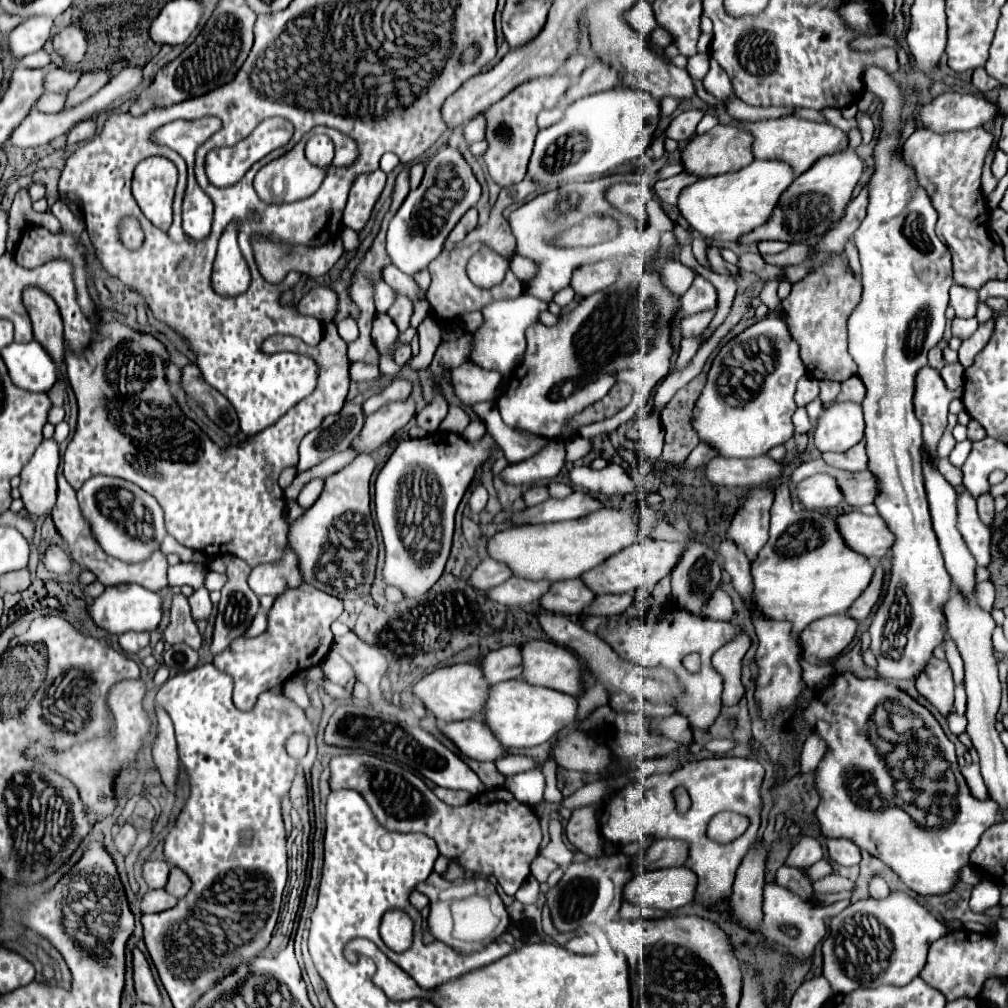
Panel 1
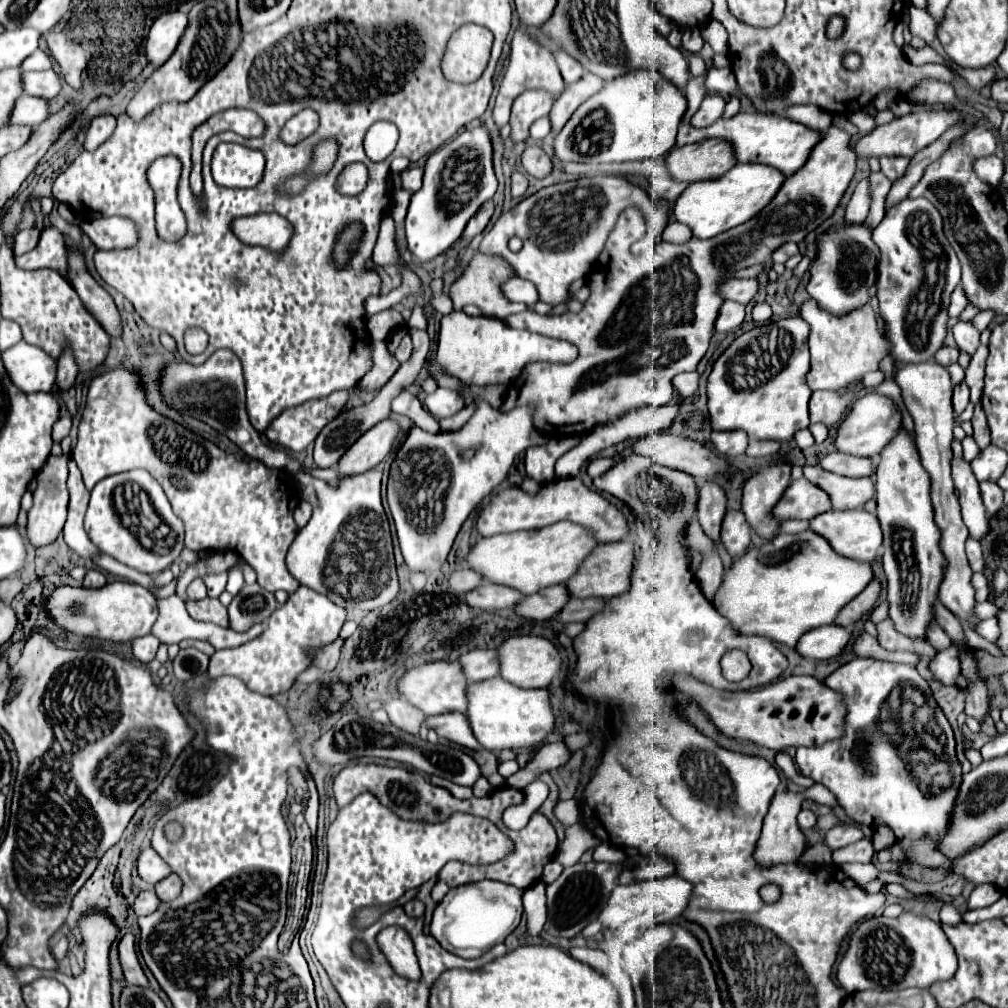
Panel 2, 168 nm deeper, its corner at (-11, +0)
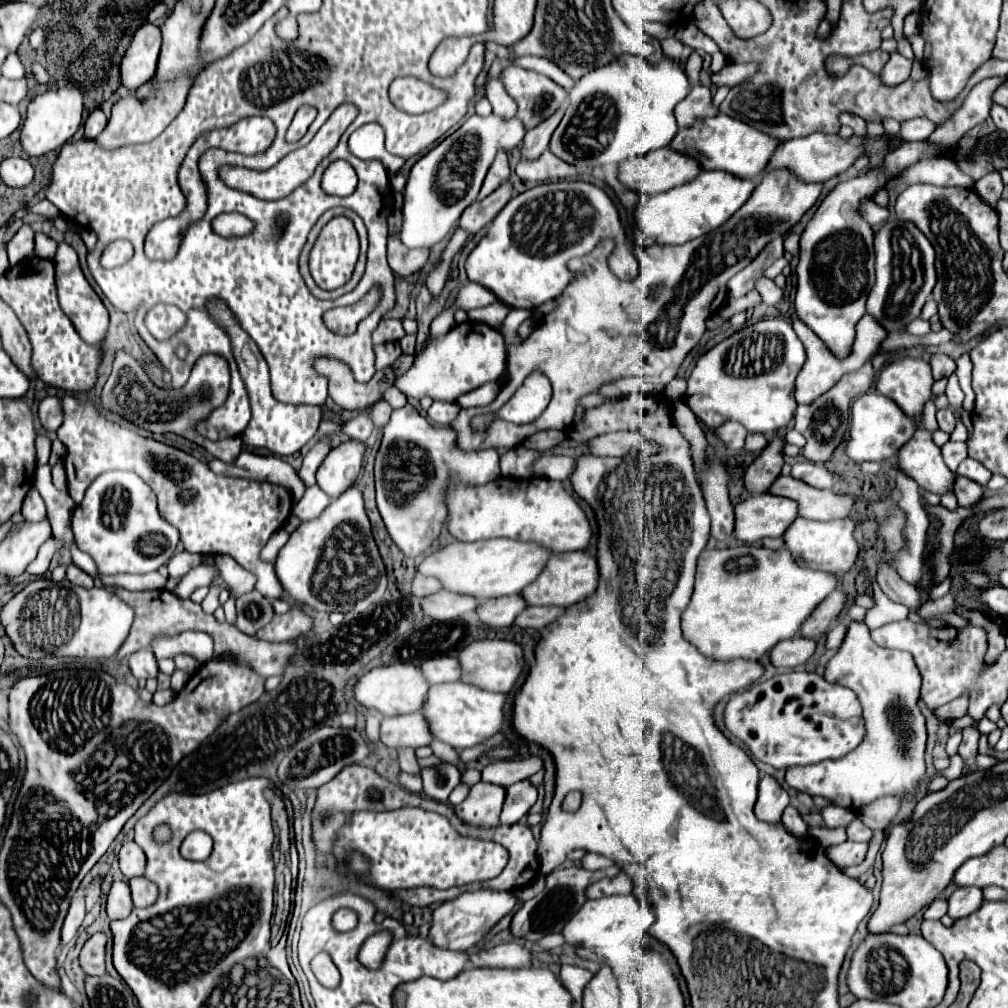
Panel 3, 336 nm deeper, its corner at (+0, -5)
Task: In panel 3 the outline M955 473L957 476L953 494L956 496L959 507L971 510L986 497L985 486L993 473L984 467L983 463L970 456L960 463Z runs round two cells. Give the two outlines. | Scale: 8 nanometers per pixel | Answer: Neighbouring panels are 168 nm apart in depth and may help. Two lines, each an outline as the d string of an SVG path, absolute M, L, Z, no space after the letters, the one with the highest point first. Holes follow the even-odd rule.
M970 456L960 463L955 473L957 476L967 477L971 481L979 483L982 487L985 487L988 481L990 481L990 477L993 476L993 473L990 472L988 468L984 467L983 463L980 463L980 461L976 459L972 459Z
M956 476L953 494L956 496L959 507L971 510L986 497L987 491L985 487L967 477Z

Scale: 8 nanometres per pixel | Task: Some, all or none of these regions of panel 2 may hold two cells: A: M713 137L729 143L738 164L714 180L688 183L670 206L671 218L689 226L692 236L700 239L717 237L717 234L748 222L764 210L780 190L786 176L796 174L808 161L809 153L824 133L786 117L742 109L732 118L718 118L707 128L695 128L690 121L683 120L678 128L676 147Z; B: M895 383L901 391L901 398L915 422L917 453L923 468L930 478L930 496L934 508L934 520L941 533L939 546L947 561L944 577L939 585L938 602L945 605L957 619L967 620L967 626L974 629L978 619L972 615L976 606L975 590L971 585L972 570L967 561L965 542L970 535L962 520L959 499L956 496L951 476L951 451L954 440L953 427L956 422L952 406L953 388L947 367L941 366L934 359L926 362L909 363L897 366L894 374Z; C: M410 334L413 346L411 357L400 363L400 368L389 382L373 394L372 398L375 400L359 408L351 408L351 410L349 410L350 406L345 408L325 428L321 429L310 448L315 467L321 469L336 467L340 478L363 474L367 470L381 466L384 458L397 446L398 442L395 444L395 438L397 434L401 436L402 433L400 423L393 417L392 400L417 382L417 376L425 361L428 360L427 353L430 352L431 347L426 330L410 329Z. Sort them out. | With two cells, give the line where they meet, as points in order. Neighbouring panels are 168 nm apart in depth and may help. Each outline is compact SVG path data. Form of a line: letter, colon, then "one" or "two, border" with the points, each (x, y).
A: two, border (738, 163), (764, 163), (786, 175)
B: one
C: two, border (392, 416), (378, 421), (367, 429), (340, 456), (335, 464), (336, 466)

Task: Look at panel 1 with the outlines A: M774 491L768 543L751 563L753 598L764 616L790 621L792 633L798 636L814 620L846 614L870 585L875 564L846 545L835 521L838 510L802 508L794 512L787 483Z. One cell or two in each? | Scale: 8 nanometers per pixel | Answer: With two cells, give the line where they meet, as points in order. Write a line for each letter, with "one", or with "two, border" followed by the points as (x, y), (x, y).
A: one

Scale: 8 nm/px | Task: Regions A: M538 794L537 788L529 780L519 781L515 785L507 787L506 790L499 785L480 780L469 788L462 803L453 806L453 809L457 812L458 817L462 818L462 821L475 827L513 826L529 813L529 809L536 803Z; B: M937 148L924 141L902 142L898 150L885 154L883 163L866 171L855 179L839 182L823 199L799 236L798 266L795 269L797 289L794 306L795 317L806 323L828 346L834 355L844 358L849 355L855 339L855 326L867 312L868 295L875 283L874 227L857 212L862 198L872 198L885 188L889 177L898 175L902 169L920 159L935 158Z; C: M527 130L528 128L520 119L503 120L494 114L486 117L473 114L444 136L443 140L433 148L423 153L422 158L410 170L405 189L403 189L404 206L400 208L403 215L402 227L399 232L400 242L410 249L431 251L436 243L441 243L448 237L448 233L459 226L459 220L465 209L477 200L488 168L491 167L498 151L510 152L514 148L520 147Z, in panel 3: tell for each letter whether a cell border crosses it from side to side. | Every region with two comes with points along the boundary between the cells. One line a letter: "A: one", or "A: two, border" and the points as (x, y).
A: two, border (505, 790), (504, 801), (498, 816), (500, 824)
B: one
C: one

